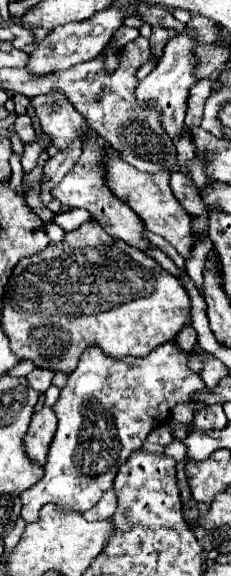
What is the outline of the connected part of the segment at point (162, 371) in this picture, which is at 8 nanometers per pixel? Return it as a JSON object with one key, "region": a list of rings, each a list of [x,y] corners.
{"region":[[[172,342],[158,346],[146,358],[124,358],[120,362],[112,362],[112,358],[100,354],[98,348],[88,348],[80,356],[80,362],[68,378],[66,388],[60,392],[58,402],[52,406],[58,418],[58,430],[50,444],[42,480],[36,486],[22,492],[22,518],[26,522],[36,522],[40,508],[48,502],[56,504],[56,508],[62,512],[90,510],[102,498],[102,494],[112,488],[116,470],[120,470],[118,466],[122,466],[132,452],[142,448],[152,428],[160,426],[154,422],[164,422],[170,416],[172,406],[180,402],[190,402],[190,396],[194,392],[204,390],[202,378],[188,368],[188,356],[190,352],[178,352],[178,348],[172,346]]]}

